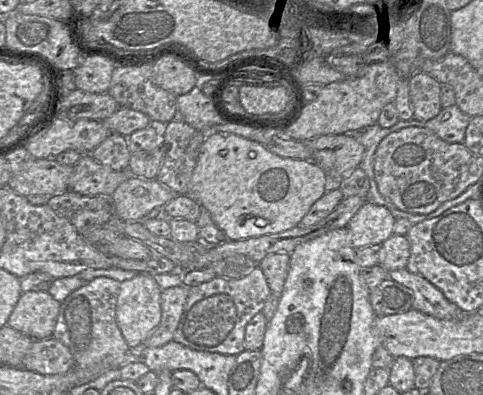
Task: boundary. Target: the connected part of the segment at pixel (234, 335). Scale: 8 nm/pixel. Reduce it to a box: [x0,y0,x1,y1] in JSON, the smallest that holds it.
[173,266,270,356]

